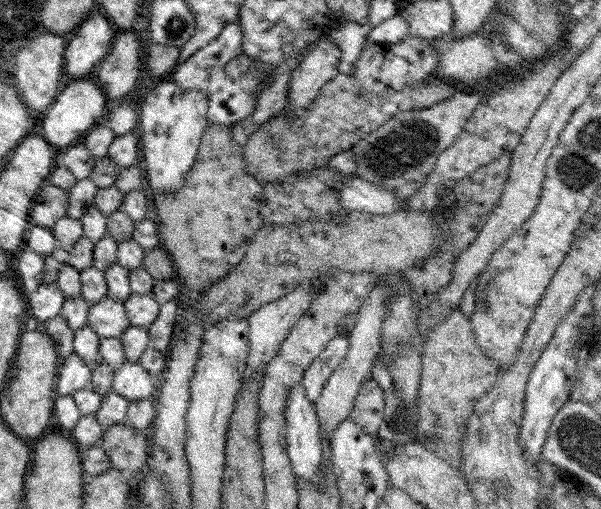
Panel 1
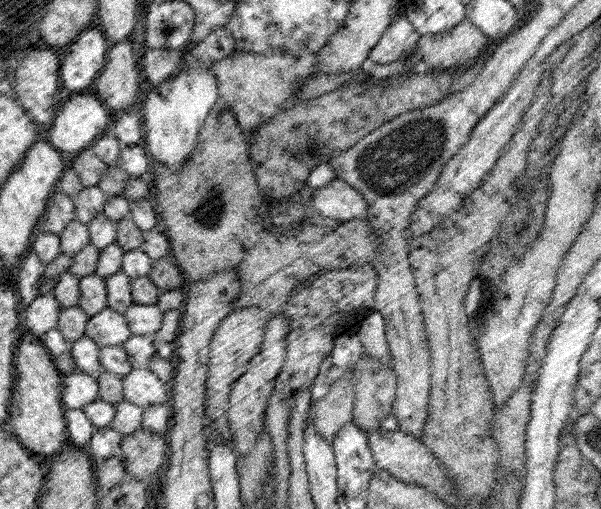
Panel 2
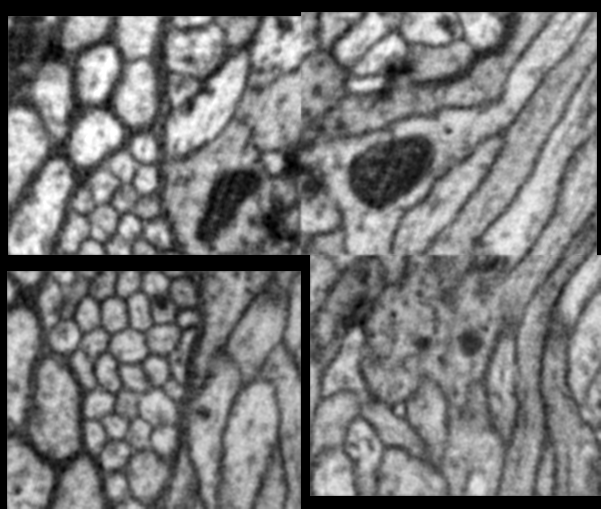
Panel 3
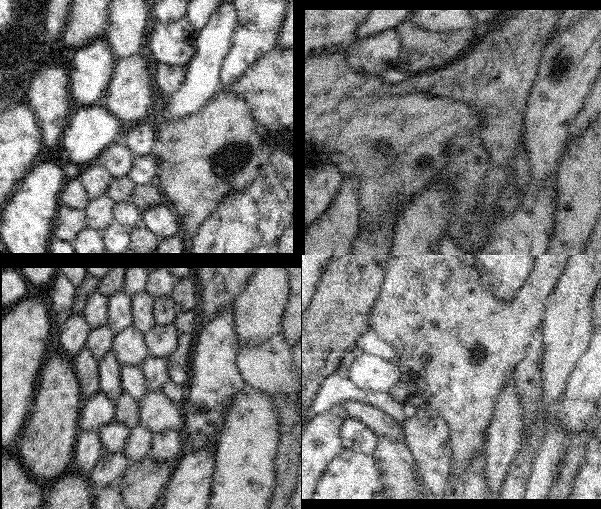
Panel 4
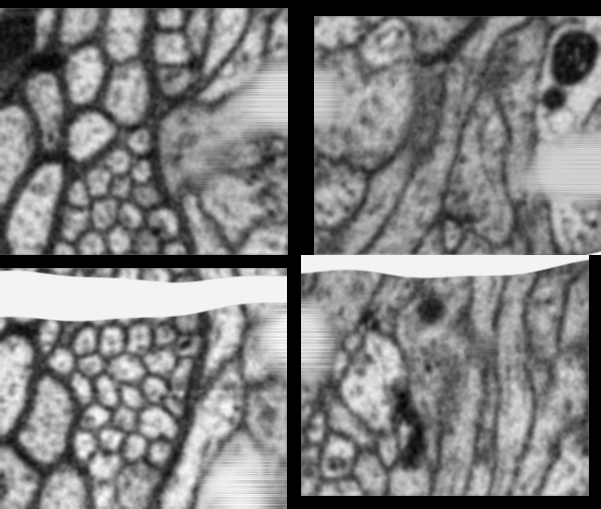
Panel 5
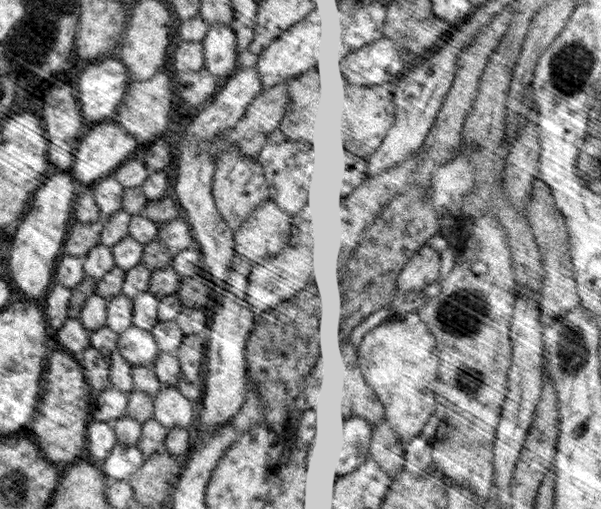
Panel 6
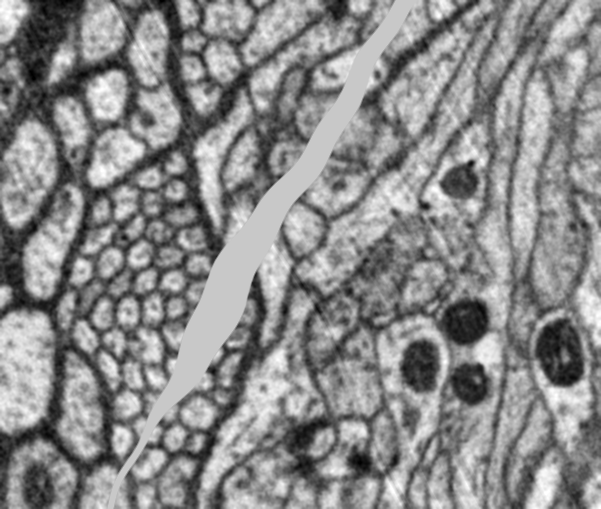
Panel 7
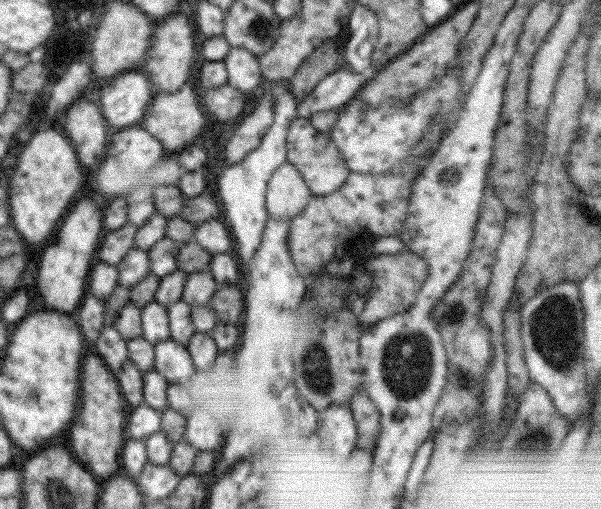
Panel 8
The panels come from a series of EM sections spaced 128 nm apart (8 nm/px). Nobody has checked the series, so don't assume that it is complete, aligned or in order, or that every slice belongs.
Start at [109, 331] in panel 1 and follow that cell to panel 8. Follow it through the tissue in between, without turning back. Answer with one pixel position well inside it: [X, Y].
[174, 363]

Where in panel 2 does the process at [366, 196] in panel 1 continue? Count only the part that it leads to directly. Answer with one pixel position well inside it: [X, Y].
[336, 201]

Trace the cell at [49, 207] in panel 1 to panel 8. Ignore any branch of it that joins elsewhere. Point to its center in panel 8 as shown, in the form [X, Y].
[115, 244]

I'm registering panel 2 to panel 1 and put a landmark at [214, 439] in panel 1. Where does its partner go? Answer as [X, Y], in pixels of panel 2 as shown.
[226, 429]

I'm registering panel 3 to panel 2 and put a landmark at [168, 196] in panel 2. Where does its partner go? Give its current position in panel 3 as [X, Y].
[170, 208]

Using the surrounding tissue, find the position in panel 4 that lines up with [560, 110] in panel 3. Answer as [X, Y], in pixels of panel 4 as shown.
[571, 98]

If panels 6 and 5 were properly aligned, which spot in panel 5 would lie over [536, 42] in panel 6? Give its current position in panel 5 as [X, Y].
[546, 33]

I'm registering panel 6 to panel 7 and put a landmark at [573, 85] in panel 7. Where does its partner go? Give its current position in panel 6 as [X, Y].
[586, 82]

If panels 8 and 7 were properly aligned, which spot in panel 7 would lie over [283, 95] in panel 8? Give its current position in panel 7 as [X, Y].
[273, 95]

